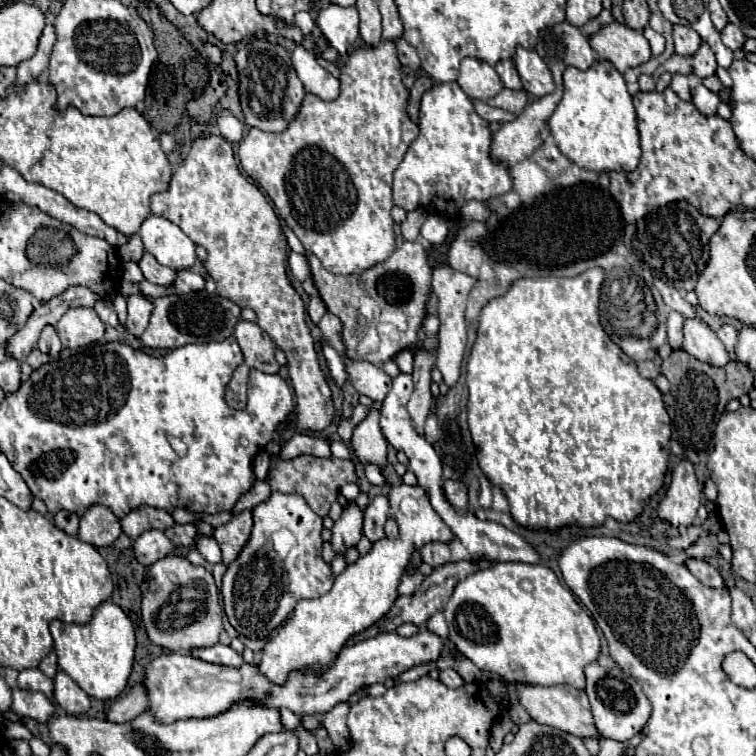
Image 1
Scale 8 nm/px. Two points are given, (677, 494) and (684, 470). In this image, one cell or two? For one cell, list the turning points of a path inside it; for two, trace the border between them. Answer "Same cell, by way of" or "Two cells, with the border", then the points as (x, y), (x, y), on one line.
Same cell, by way of (677, 481)

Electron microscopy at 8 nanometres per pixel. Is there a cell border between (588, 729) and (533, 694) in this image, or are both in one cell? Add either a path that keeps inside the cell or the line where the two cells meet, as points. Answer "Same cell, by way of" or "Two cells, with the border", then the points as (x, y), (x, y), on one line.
Same cell, by way of (587, 729), (558, 713)

